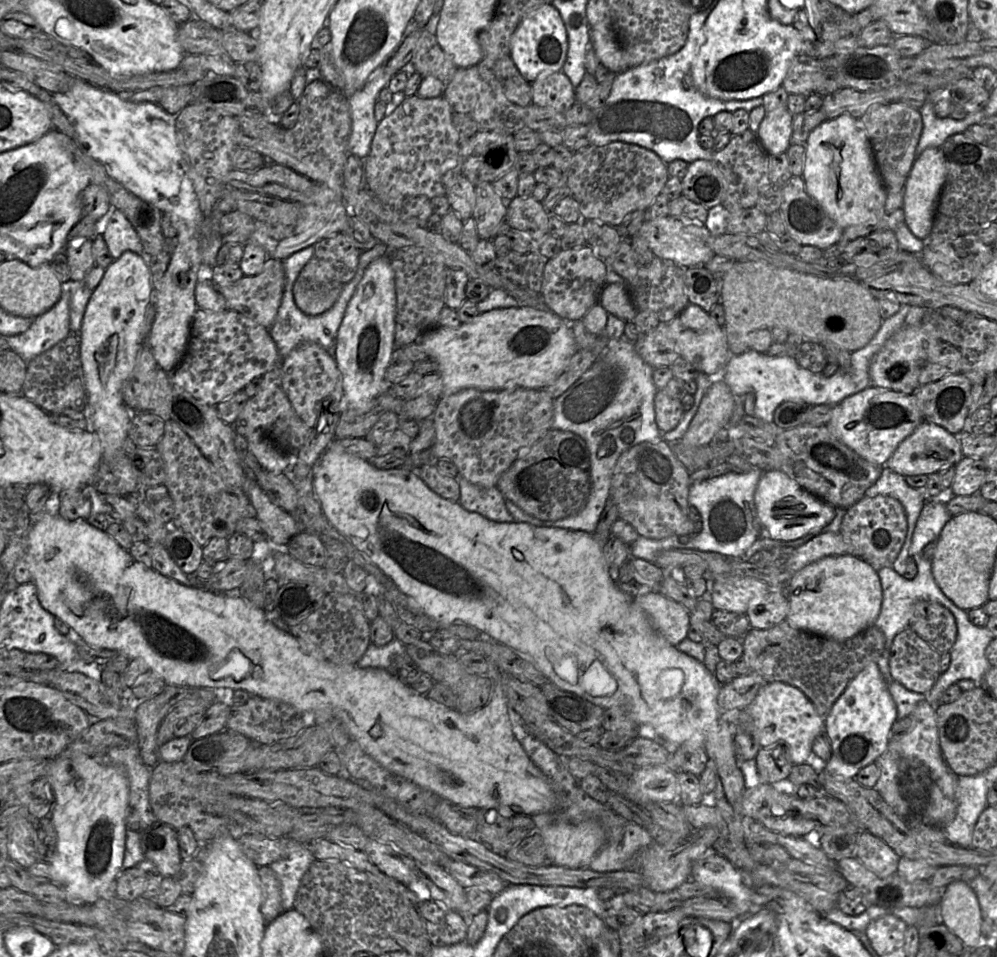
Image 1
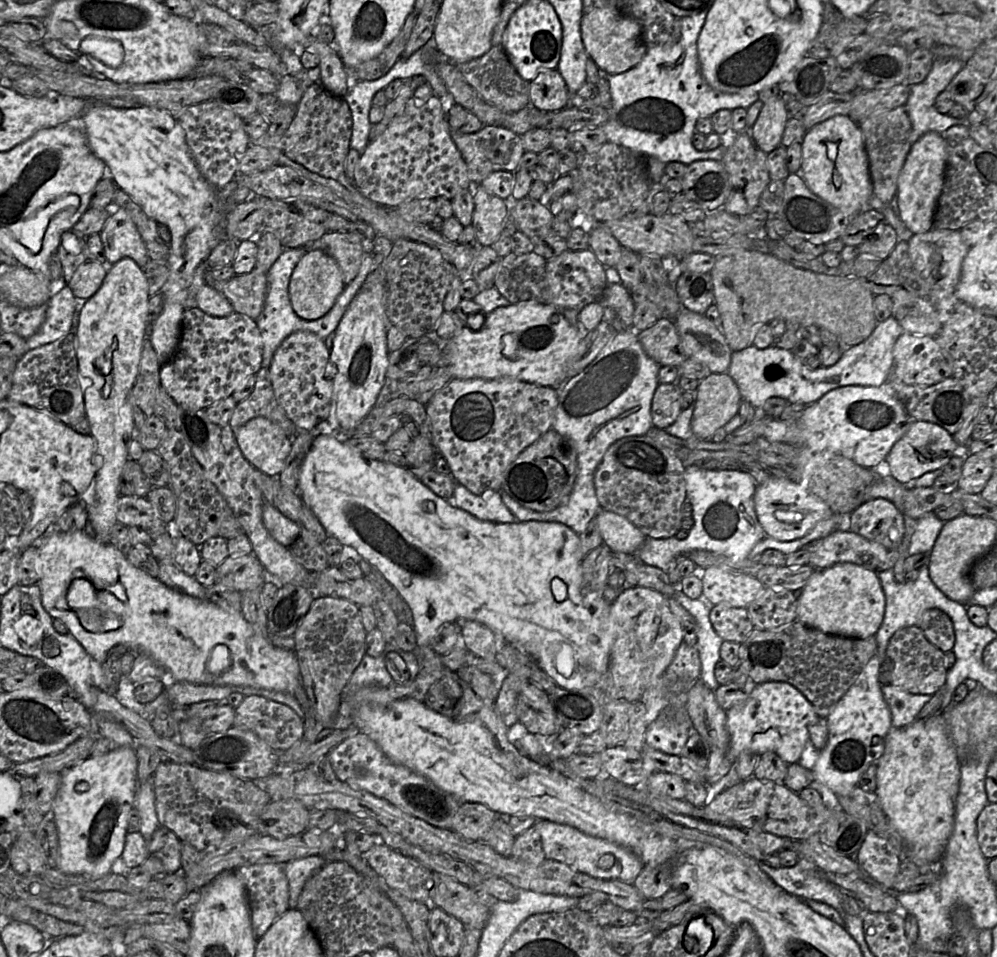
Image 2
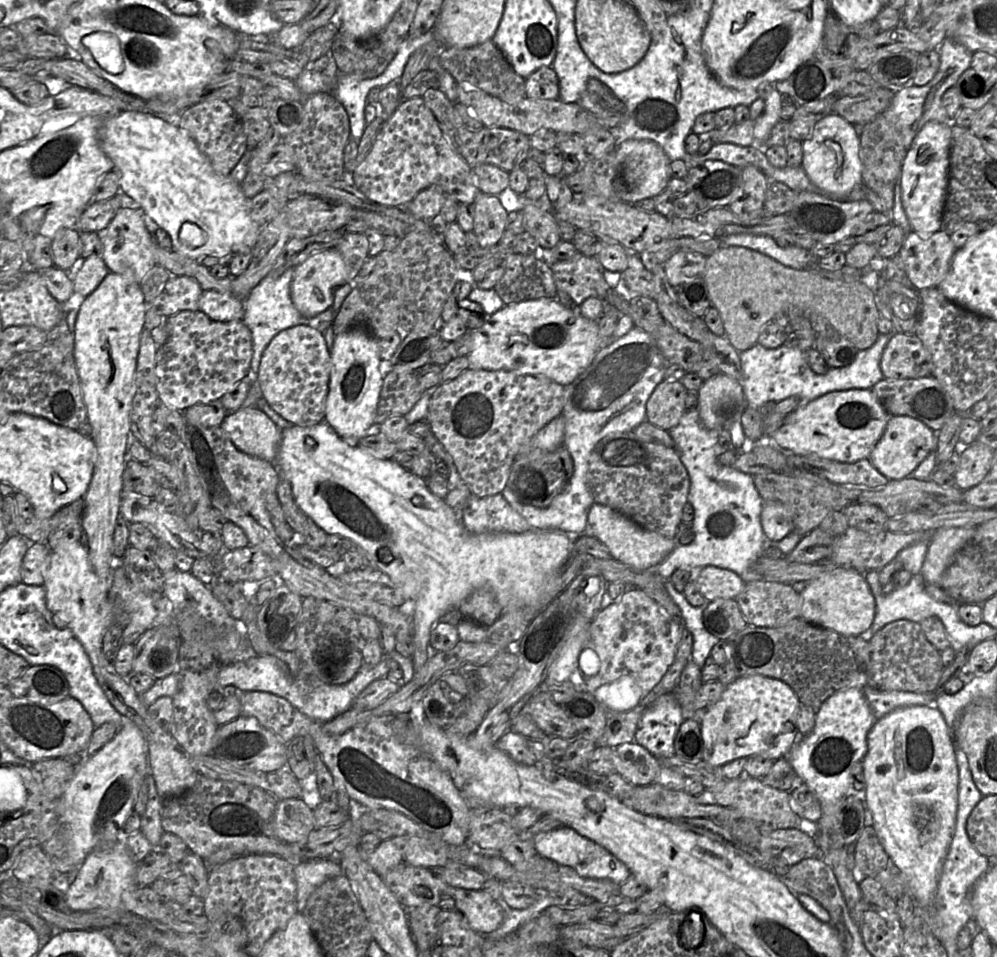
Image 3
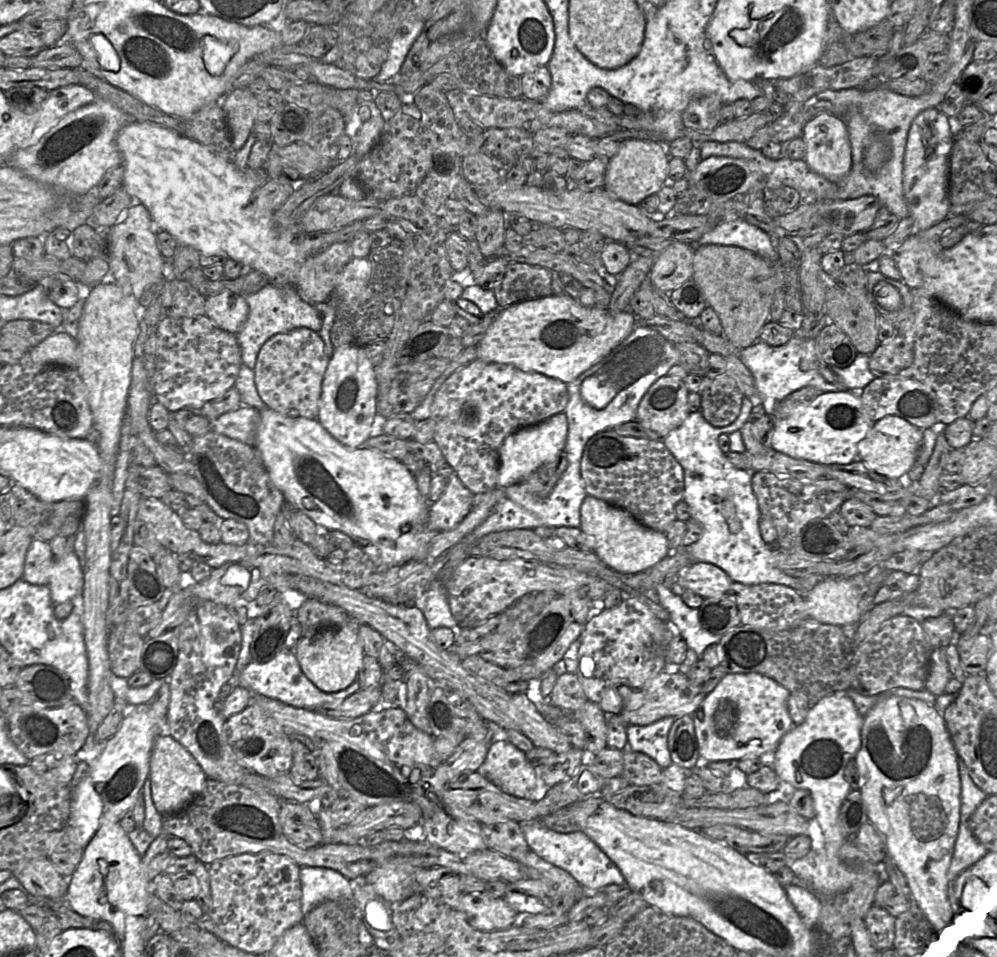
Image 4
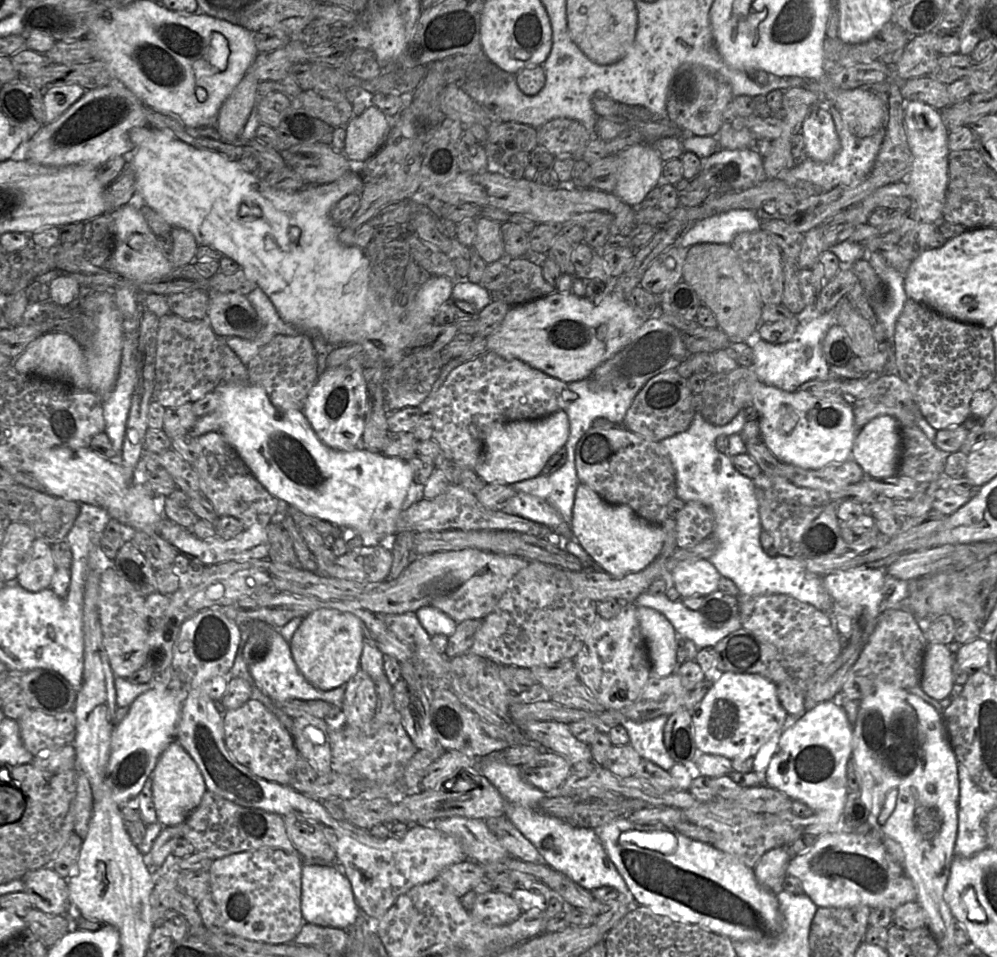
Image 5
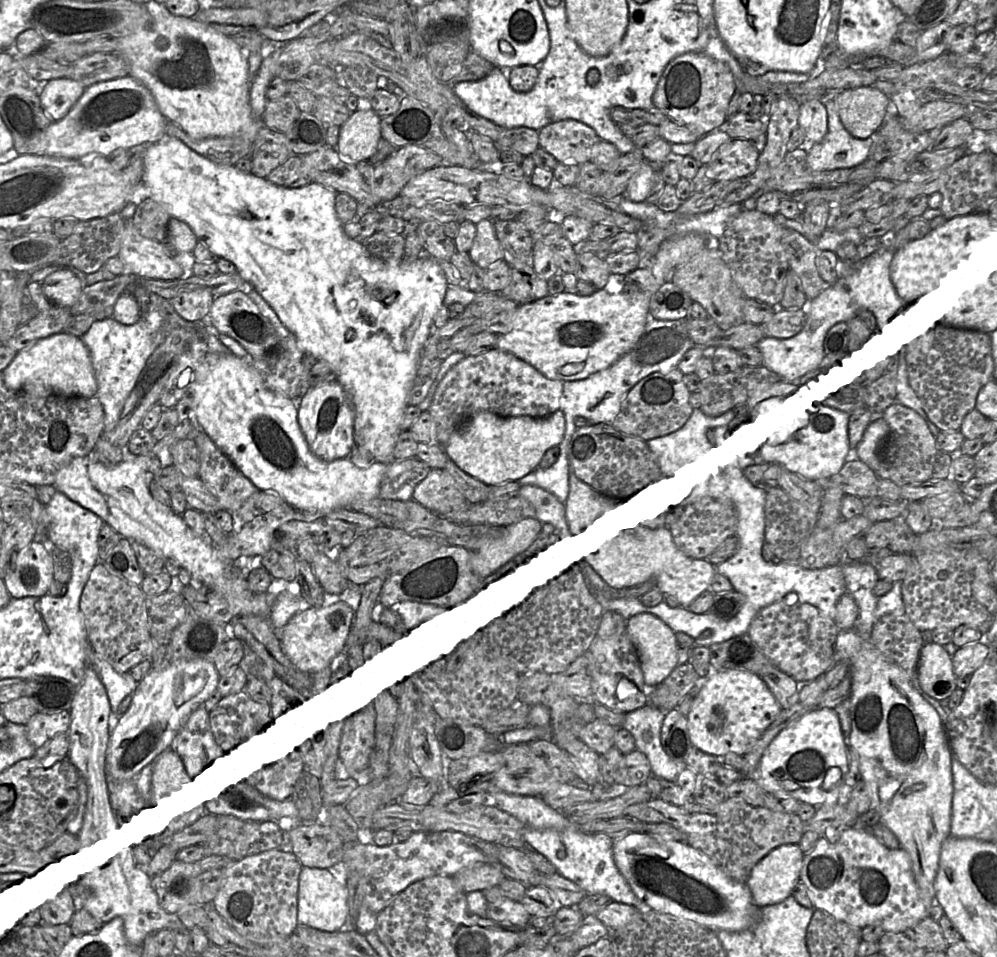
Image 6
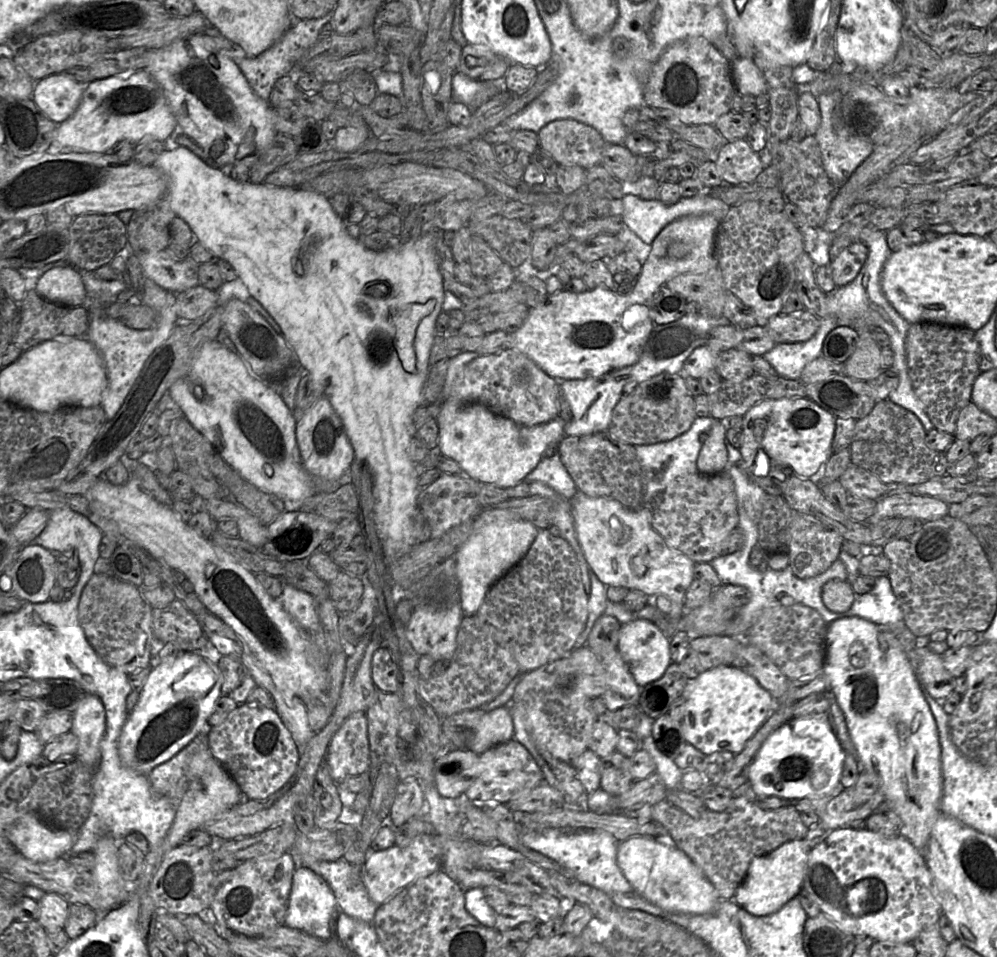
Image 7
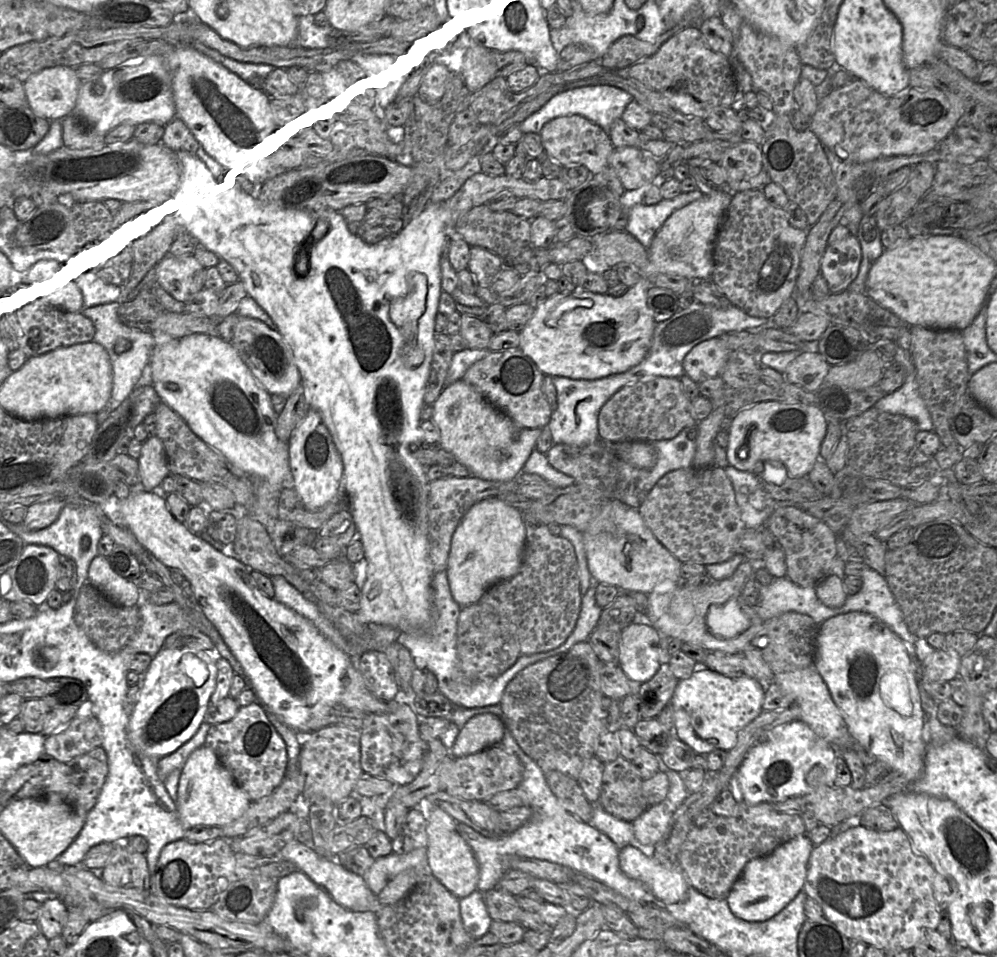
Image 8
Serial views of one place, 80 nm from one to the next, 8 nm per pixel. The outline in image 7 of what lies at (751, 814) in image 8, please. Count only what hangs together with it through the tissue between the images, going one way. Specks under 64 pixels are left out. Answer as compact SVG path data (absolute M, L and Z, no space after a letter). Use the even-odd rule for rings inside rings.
M736 795L725 810L706 809L699 818L693 818L667 799L651 805L650 813L651 820L664 828L674 845L700 869L721 899L733 899L752 859L768 854L788 841L804 839L808 831L799 811L763 809Z

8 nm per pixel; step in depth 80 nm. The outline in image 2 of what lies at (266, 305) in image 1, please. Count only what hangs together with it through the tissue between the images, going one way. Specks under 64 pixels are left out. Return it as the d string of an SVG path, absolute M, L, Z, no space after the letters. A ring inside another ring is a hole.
M255 267L249 273L234 275L228 280L215 280L208 268L205 283L225 296L235 312L249 316L253 320L262 312L267 279L266 273L258 271Z

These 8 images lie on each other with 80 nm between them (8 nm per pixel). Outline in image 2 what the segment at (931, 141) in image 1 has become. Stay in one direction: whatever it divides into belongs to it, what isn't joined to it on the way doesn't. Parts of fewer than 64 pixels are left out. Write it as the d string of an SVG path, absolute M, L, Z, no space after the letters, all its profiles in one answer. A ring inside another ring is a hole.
M935 59L926 79L920 84L910 86L904 107L912 125L909 137L911 147L928 132L942 134L954 126L962 125L959 120L939 113L935 109L935 101L965 65L966 63L958 59Z

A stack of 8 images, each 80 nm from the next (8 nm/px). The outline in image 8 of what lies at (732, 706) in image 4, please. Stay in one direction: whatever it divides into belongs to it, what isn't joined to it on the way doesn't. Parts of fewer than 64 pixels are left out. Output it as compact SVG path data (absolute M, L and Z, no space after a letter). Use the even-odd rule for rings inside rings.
M699 667L691 677L679 680L670 706L674 715L674 735L696 753L732 749L741 731L762 711L766 687L746 676L730 676Z

